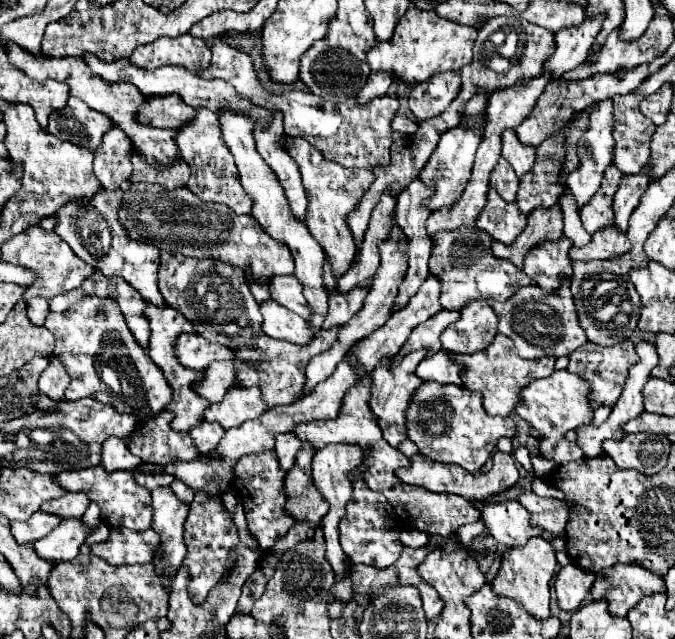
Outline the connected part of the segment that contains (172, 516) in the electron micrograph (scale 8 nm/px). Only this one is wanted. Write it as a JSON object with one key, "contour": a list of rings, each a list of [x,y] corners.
{"contour":[[[163,488],[153,494],[153,530],[161,536],[163,564],[179,568],[187,554],[183,540],[183,520],[187,518],[187,506],[179,502],[171,488]]]}

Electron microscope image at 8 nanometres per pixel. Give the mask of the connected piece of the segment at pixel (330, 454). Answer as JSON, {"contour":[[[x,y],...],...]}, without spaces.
{"contour":[[[329,444],[329,446],[321,448],[313,458],[313,482],[315,482],[317,490],[323,494],[323,498],[329,504],[329,512],[321,520],[323,534],[325,534],[325,544],[327,544],[325,556],[331,562],[331,566],[333,566],[339,580],[345,574],[347,556],[343,556],[343,550],[339,548],[339,528],[337,528],[337,524],[343,518],[347,500],[351,498],[351,480],[347,480],[347,472],[351,472],[351,468],[355,468],[355,464],[359,464],[359,460],[363,460],[363,450],[357,444]]]}

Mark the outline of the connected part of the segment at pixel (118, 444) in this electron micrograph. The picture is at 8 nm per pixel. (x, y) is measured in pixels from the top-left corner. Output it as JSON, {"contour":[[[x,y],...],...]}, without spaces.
{"contour":[[[109,436],[103,442],[101,448],[101,466],[107,472],[115,472],[115,470],[135,470],[141,464],[141,460],[129,452],[125,440]]]}

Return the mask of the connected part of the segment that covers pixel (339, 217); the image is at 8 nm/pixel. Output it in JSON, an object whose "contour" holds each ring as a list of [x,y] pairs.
{"contour":[[[285,136],[285,142],[287,142],[291,158],[299,164],[305,194],[309,200],[305,224],[309,232],[313,234],[313,238],[323,246],[325,256],[331,260],[333,274],[339,280],[339,276],[343,276],[343,272],[351,268],[351,260],[355,256],[355,242],[345,218],[347,218],[347,212],[351,212],[351,208],[359,202],[359,196],[363,196],[363,192],[373,182],[373,174],[369,170],[349,170],[335,162],[325,160],[321,150],[317,150],[303,138]]]}

